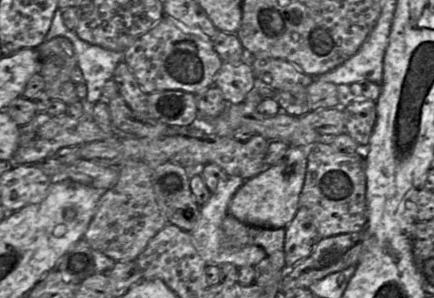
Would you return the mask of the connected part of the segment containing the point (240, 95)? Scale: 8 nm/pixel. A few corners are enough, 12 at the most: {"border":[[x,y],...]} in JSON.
{"border":[[250,60],[223,62],[215,79],[229,104],[256,86]]}

